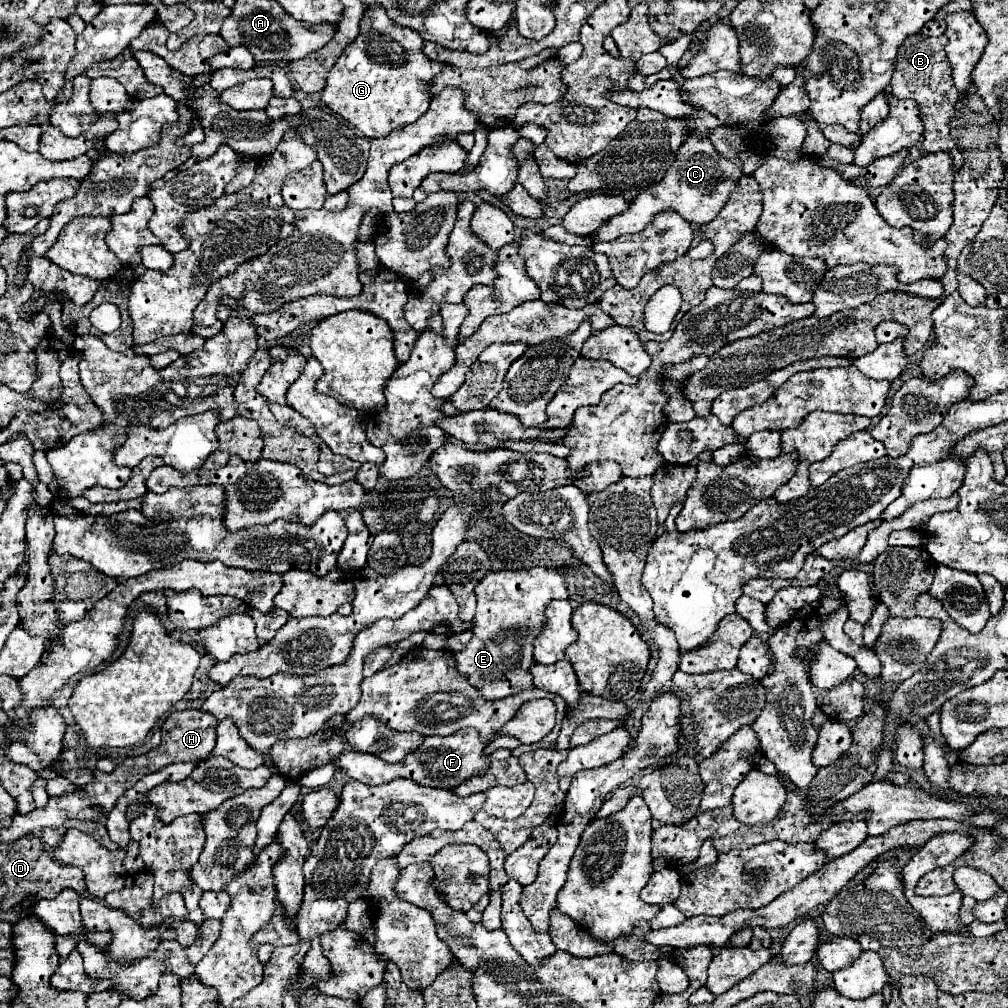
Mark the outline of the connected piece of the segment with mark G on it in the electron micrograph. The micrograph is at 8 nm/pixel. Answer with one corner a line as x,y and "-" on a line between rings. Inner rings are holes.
384,9
366,11
360,23
360,35
344,49
328,73
322,103
370,139
386,137
392,129
414,123
430,105
434,77
448,67
448,63
424,57
422,49
424,39
408,27
392,25

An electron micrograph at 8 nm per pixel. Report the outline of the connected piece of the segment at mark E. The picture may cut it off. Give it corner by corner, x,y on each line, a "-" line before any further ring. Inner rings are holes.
544,567
524,571
496,571
488,573
474,589
478,609
474,617
474,637
468,645
454,653
456,669
468,675
468,683
476,685
486,701
498,701
532,689
534,681
528,669
534,663
532,641
544,623
544,605
552,599
566,599
566,583
562,575

